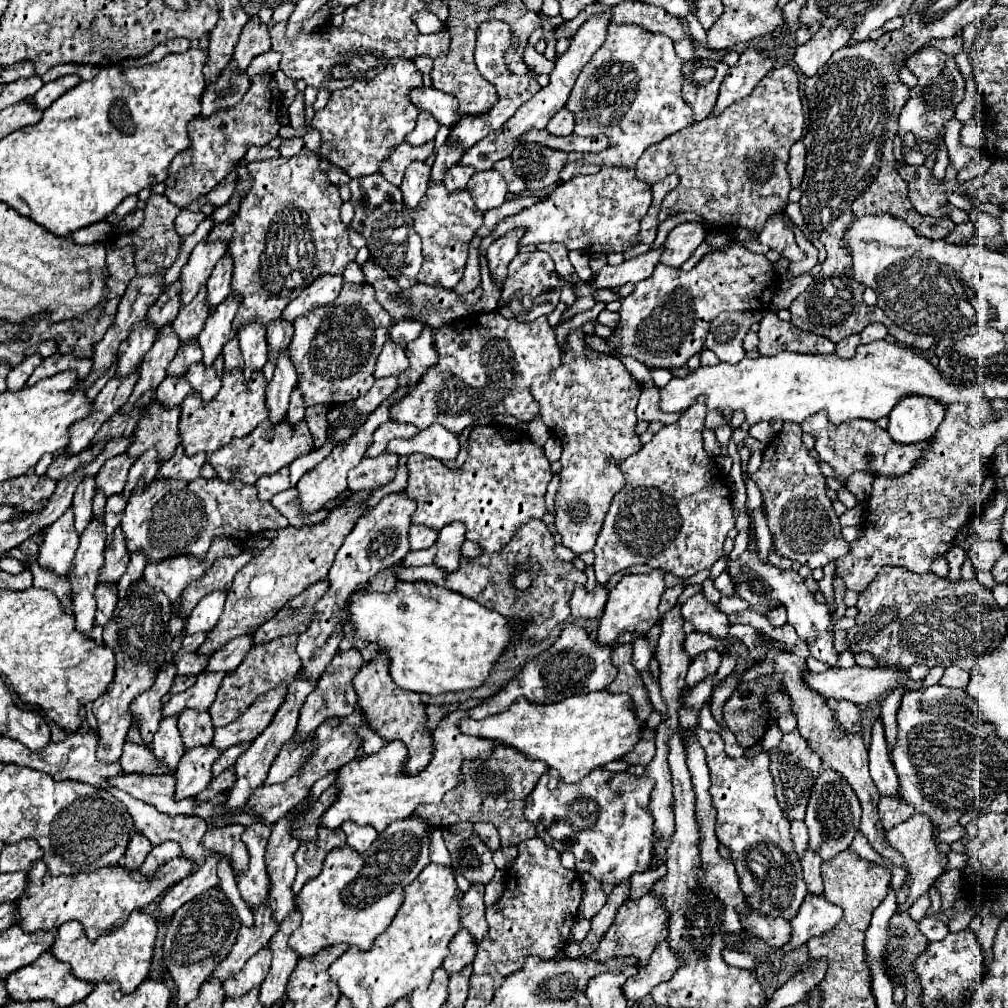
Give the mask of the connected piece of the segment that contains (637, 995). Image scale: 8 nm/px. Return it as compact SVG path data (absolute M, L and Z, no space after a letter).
M660 941L650 957L650 961L640 967L640 971L632 977L628 977L628 981L622 987L622 995L628 1001L638 1001L642 997L646 997L652 987L656 987L662 981L668 981L674 973L674 969L680 967L680 959L676 953L672 953L668 949L666 941Z

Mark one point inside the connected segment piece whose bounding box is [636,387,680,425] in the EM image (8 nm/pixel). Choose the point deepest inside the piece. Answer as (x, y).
(647, 410)

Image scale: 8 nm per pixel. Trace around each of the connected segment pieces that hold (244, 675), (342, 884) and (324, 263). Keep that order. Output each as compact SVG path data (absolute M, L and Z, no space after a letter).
M284 635L264 645L254 645L248 651L244 661L238 665L236 673L230 673L228 677L224 677L218 689L216 701L208 709L208 713L212 715L214 727L228 725L236 717L240 717L240 713L244 713L244 709L248 709L248 705L252 705L252 701L256 701L258 695L266 693L268 689L274 689L276 685L288 683L298 675L300 657L296 657L296 641L298 641L298 635Z
M408 817L394 821L380 839L360 857L352 849L332 849L326 855L322 873L310 879L296 895L296 909L302 913L302 925L288 939L288 947L300 957L312 957L322 949L344 943L360 951L368 951L374 939L384 933L402 905L402 889L418 877L430 863L428 835L432 827L422 819Z
M304 147L294 157L278 157L250 163L246 165L246 169L250 175L250 191L240 199L240 207L230 221L236 231L232 237L232 245L228 247L228 253L234 259L232 293L240 297L240 307L232 321L234 331L252 321L268 325L270 321L278 319L284 305L298 297L298 293L302 293L312 281L316 281L316 277L342 275L344 267L356 257L356 249L348 241L346 225L340 221L338 215L342 205L338 189L318 167L318 157L312 151Z

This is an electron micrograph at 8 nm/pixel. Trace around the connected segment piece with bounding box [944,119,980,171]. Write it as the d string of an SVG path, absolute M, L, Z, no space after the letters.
M952 119L946 125L946 135L944 135L944 143L948 149L948 157L950 157L950 165L960 171L964 167L968 167L972 163L972 159L980 153L978 147L966 147L960 143L960 131L962 131L962 123Z

